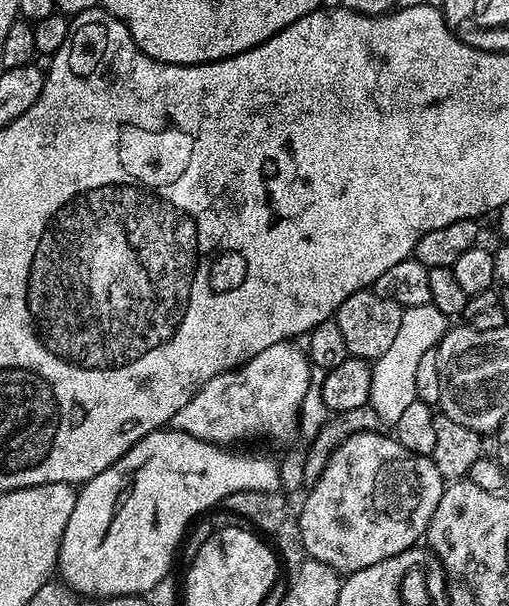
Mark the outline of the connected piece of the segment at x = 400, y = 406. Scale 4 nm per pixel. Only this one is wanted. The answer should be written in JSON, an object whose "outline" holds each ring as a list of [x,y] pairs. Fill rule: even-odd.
{"outline":[[[431,304],[408,306],[401,316],[401,325],[397,328],[397,337],[391,341],[388,350],[371,366],[371,398],[370,409],[375,409],[375,414],[381,421],[393,424],[401,420],[402,413],[408,404],[417,401],[415,389],[417,388],[417,367],[421,356],[425,352],[435,350],[439,342],[447,335],[449,329],[449,316],[441,312],[441,308]]]}

